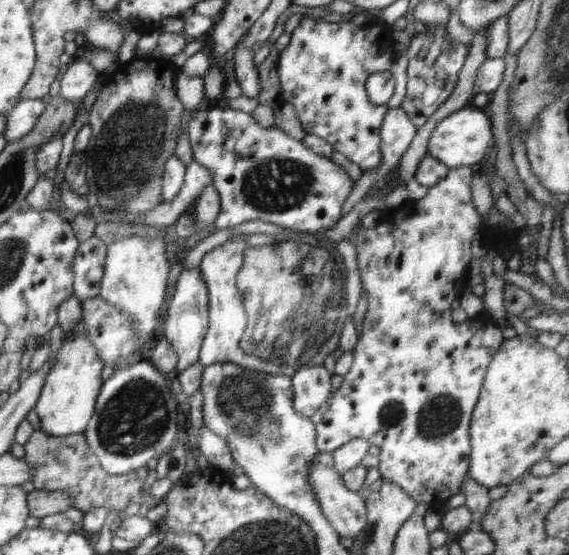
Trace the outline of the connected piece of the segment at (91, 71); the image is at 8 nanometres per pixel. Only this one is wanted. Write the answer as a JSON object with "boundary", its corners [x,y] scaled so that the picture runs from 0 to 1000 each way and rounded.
{"boundary":[[[137,105],[121,115],[120,126],[105,146],[104,171],[116,180],[144,178],[158,166],[170,144],[174,130],[155,112],[153,105]]]}

